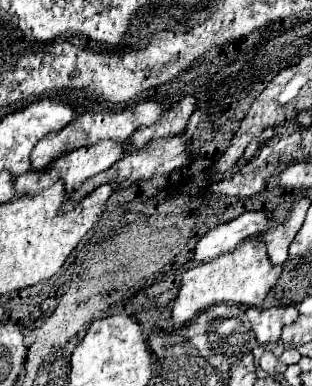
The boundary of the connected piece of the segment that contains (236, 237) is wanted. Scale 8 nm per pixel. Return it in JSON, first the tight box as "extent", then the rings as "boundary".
{"extent":[192,211,274,263],"boundary":[[[262,211],[242,213],[234,221],[228,221],[228,223],[222,223],[218,227],[210,229],[196,243],[192,259],[198,263],[212,261],[212,259],[220,257],[222,253],[228,253],[234,247],[238,247],[244,239],[262,235],[270,227],[274,227],[274,223],[268,219],[268,213],[262,213]]]}

